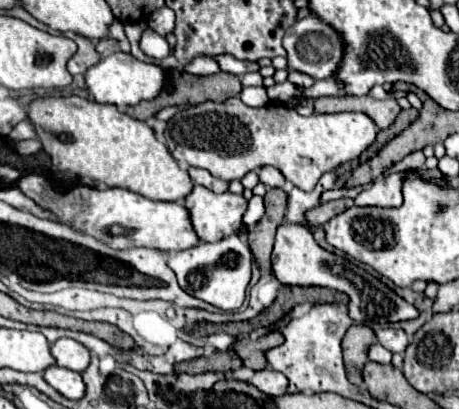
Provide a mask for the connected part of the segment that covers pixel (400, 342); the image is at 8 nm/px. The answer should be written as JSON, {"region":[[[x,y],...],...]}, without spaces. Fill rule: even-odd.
{"region":[[[385,327],[385,329],[379,329],[375,331],[377,335],[377,341],[389,349],[391,353],[403,353],[405,347],[409,345],[409,339],[407,339],[407,333],[403,329],[393,329],[393,327]]]}

